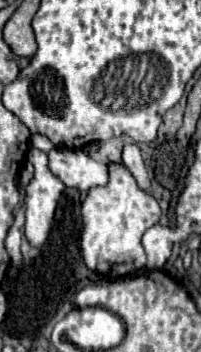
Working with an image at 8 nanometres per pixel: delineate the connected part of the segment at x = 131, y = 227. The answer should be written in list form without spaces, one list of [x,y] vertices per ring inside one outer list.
[[[116,164],[110,166],[110,182],[102,188],[94,188],[88,192],[86,200],[82,202],[82,222],[84,230],[80,236],[82,256],[90,270],[100,274],[114,274],[114,276],[128,276],[146,266],[146,254],[142,248],[142,234],[154,226],[162,210],[156,202],[156,198],[142,190],[134,176],[124,168]]]

